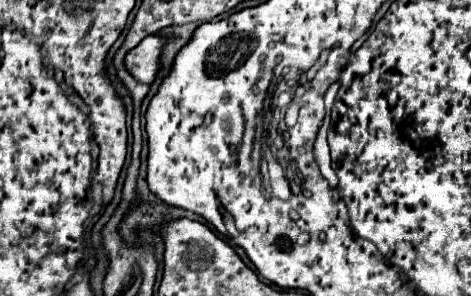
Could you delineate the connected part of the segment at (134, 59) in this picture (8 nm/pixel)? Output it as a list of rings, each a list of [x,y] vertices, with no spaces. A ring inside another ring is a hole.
[[[146,36],[136,48],[132,48],[126,54],[126,68],[128,72],[140,82],[140,84],[152,84],[156,70],[158,70],[158,58],[160,48],[164,40],[160,36]]]

